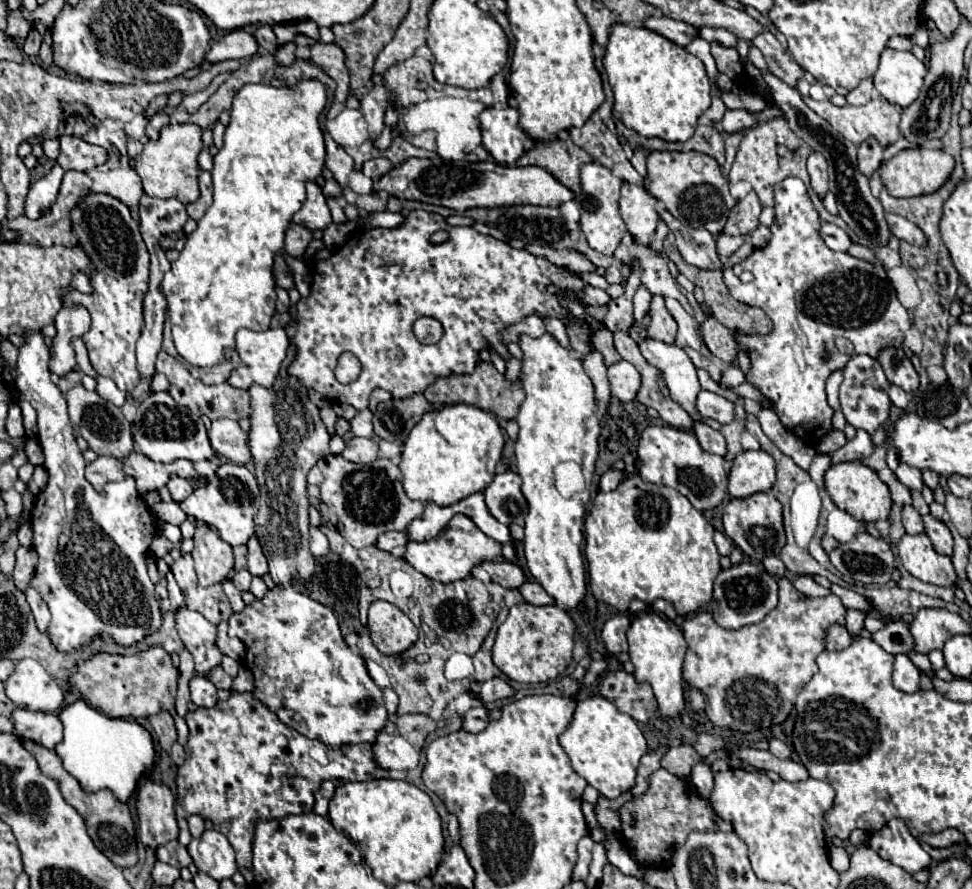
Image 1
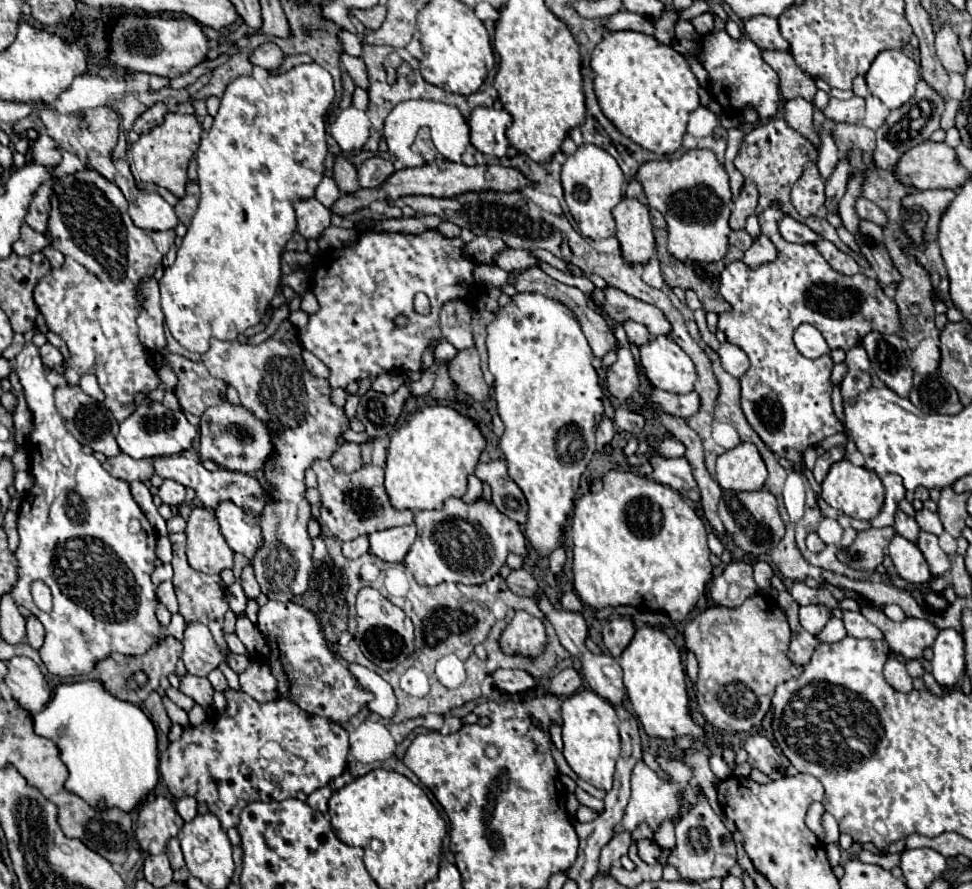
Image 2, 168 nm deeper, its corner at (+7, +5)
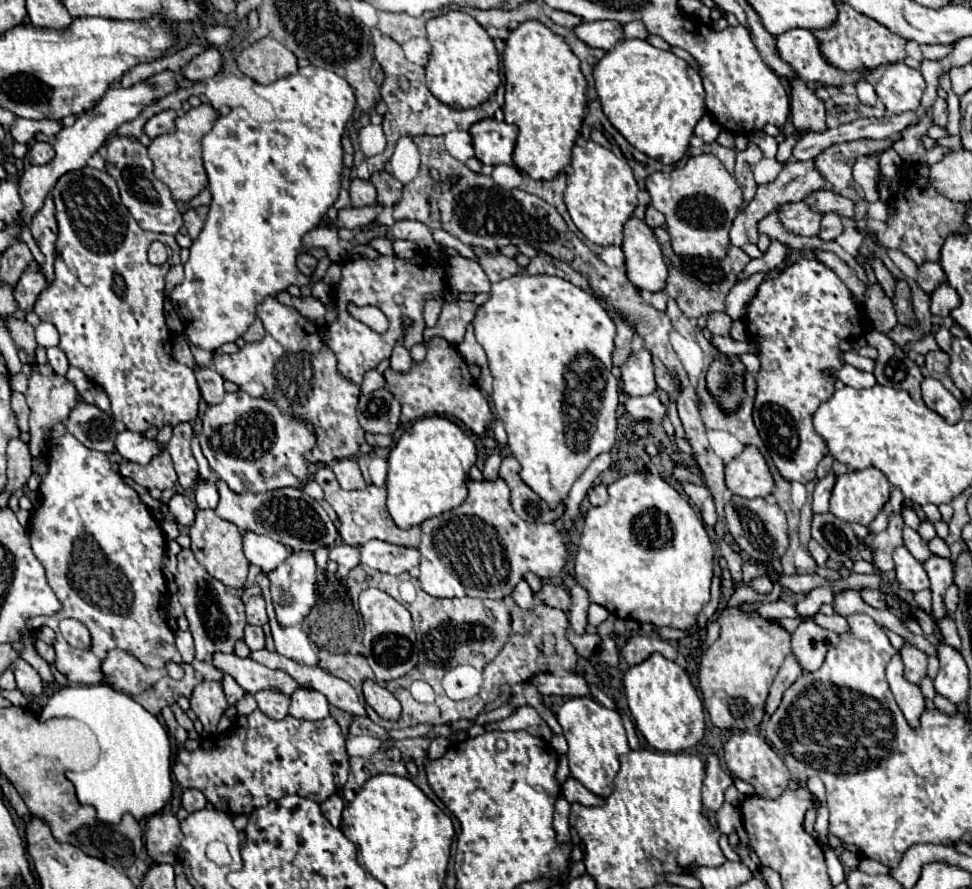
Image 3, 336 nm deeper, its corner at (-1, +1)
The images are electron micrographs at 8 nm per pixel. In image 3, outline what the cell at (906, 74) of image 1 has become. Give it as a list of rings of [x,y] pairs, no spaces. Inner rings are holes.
[[[892,63],[876,85],[876,95],[886,105],[888,113],[906,113],[920,107],[924,89],[926,81],[920,71],[906,63]]]

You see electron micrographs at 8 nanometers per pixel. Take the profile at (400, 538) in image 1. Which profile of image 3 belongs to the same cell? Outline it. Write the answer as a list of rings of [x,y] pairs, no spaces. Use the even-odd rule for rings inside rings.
[[[334,545],[330,551],[328,551],[328,557],[332,561],[336,561],[338,565],[346,567],[346,569],[354,569],[360,565],[360,547],[352,547],[352,545]]]

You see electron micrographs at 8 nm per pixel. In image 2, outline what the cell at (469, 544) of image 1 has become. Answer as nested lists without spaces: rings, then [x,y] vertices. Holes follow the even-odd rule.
[[[452,497],[440,510],[416,511],[414,525],[418,527],[418,537],[412,543],[404,565],[412,571],[420,585],[438,585],[444,581],[482,585],[500,573],[508,553],[514,551],[520,557],[528,555],[526,537],[520,525],[500,513],[492,501],[484,501],[482,497],[472,503],[464,503],[462,499]]]

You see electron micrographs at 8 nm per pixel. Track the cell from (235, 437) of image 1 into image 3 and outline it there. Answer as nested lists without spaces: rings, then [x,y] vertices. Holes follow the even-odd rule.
[[[244,391],[226,393],[222,403],[208,407],[206,413],[202,415],[202,433],[200,433],[202,453],[208,459],[210,467],[216,471],[216,475],[222,481],[226,481],[228,487],[236,493],[242,491],[264,493],[280,487],[300,487],[308,479],[308,463],[302,459],[302,453],[310,451],[314,447],[314,441],[316,437],[310,425],[294,417],[282,415],[274,401],[256,399]]]

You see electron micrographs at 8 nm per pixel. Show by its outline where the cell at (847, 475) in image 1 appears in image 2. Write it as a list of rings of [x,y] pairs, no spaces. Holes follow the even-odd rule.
[[[838,461],[830,467],[830,471],[822,483],[822,499],[830,507],[842,511],[848,517],[868,521],[868,519],[876,517],[884,505],[884,485],[874,471],[864,469],[864,467],[856,467],[850,461]]]

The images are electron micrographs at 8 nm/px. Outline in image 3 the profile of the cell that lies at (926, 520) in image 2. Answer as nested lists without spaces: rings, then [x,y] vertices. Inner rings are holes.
[[[934,537],[928,545],[930,545],[930,551],[932,551],[934,555],[940,555],[940,557],[950,557],[950,549],[948,549],[948,545],[946,545],[946,541],[944,541],[944,539]]]

